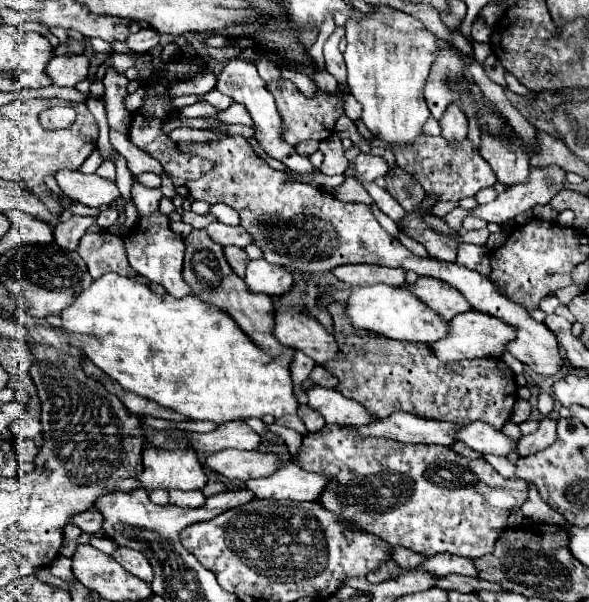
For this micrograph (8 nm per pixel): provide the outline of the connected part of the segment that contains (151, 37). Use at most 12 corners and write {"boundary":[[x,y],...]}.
{"boundary":[[150,26],[128,36],[132,52],[148,52],[158,42],[158,34]]}

